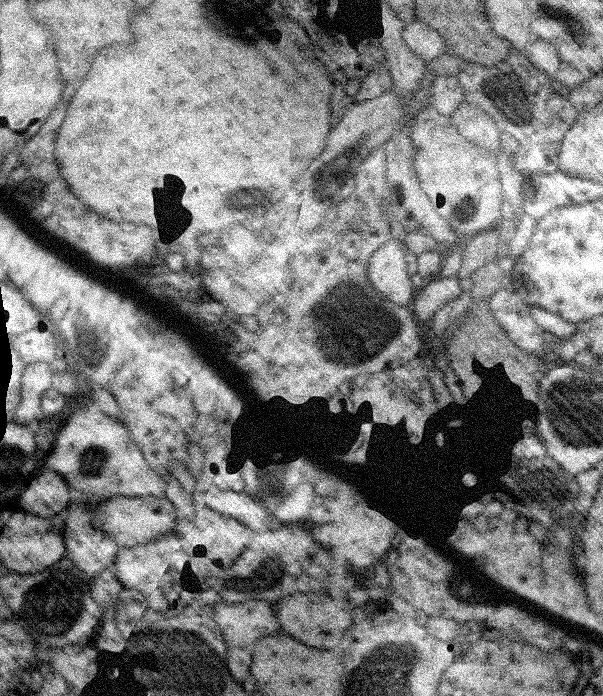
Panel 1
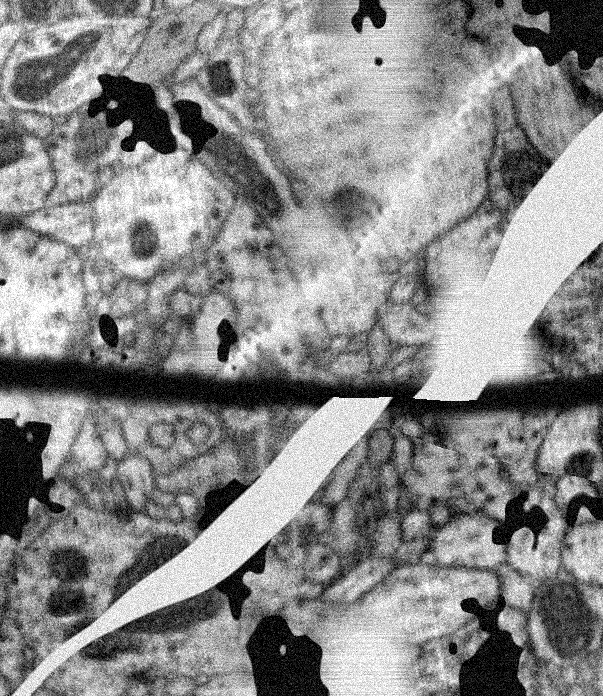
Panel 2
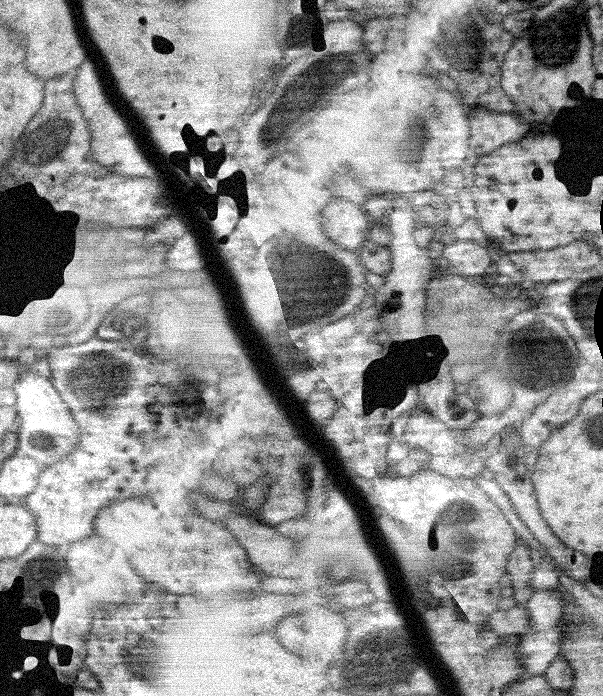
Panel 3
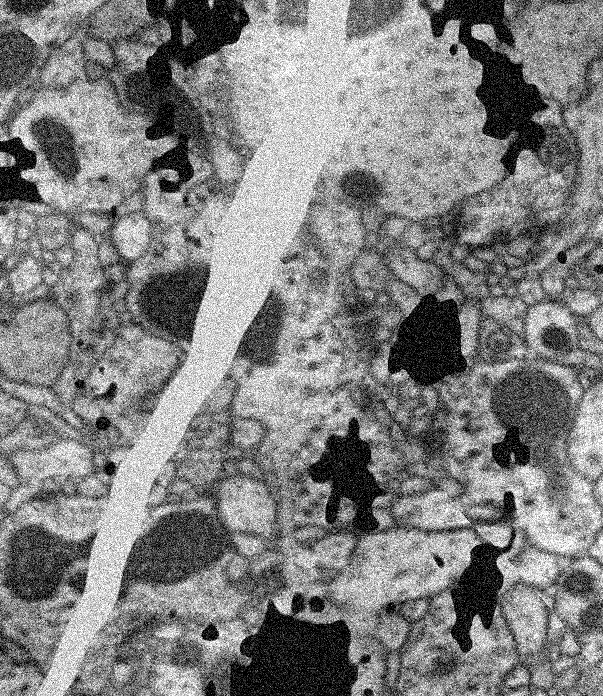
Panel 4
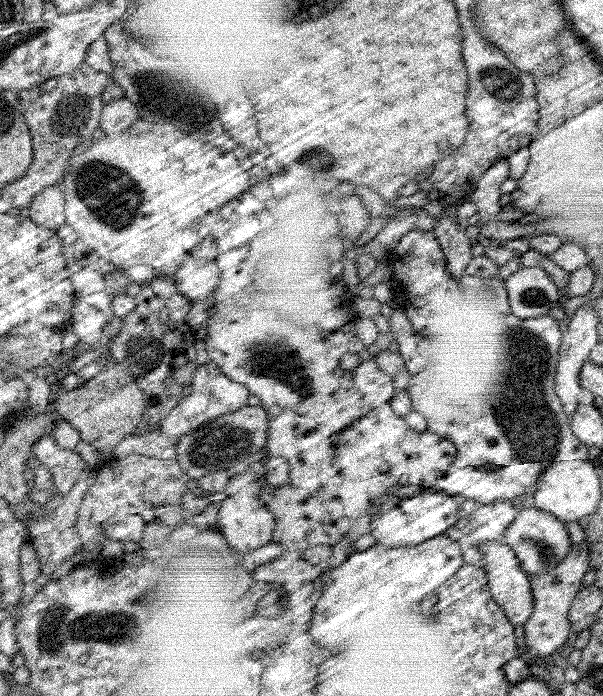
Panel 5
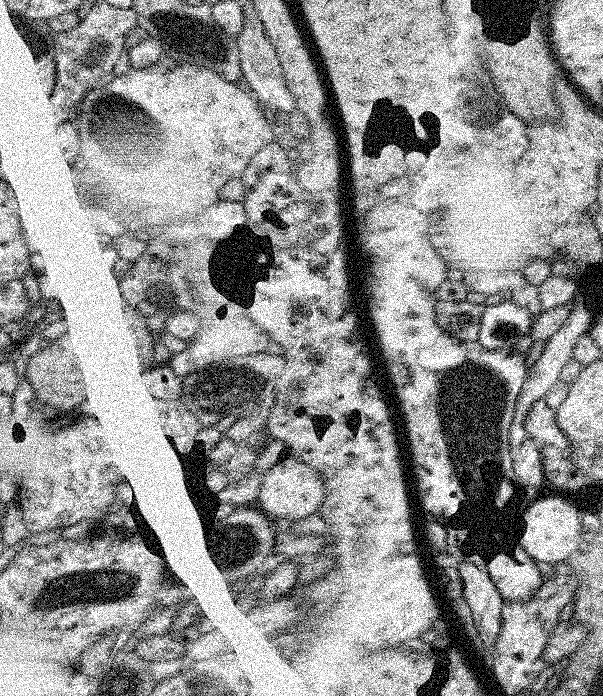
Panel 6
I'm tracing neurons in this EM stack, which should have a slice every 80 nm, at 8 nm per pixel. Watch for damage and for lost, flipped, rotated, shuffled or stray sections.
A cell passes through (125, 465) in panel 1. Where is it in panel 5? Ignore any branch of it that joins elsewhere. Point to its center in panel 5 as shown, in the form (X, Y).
(579, 341)

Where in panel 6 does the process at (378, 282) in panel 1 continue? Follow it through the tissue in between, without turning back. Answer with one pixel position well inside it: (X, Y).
(222, 218)

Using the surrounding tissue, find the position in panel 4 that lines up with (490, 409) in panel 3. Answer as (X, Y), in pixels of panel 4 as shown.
(2, 430)

